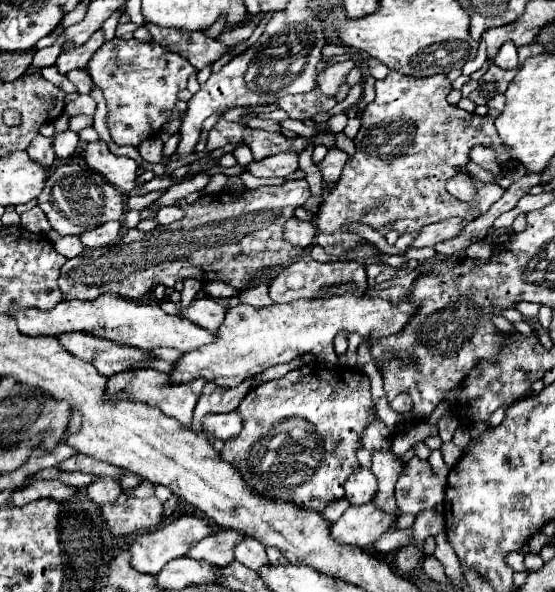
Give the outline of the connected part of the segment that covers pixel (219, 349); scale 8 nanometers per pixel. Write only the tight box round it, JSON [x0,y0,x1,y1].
[168,294,416,388]

